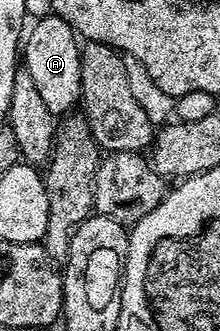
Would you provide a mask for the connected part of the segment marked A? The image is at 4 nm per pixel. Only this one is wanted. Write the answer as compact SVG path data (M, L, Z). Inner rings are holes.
M42 16L36 21L33 29L28 29L23 40L23 71L31 74L32 81L35 82L35 90L39 90L39 98L43 98L47 110L53 112L54 117L61 118L72 113L78 107L81 99L81 50L79 37L63 18L54 16Z

